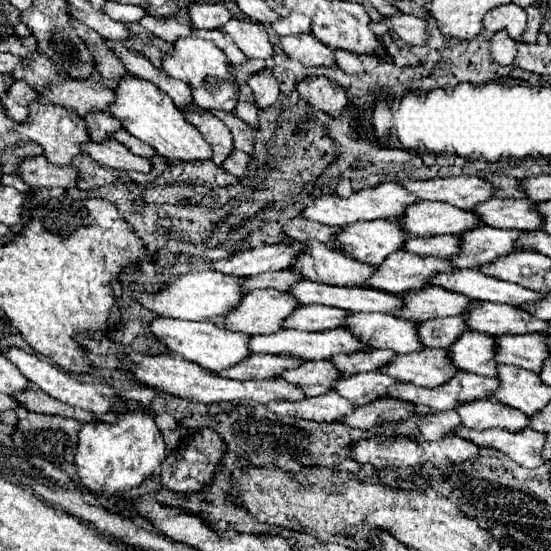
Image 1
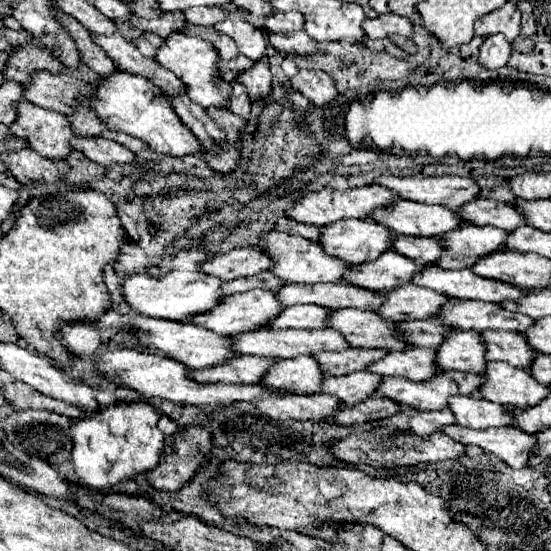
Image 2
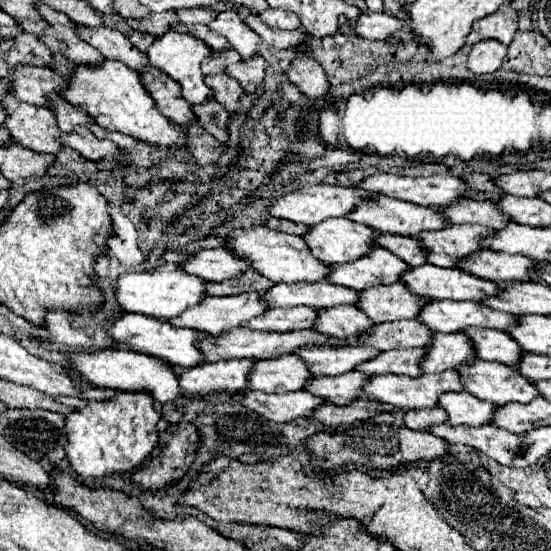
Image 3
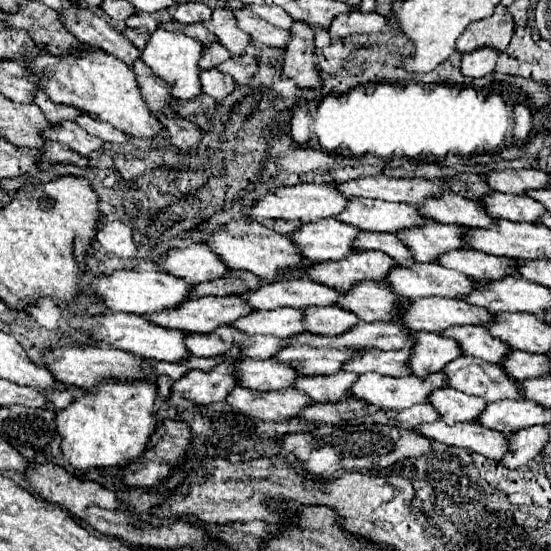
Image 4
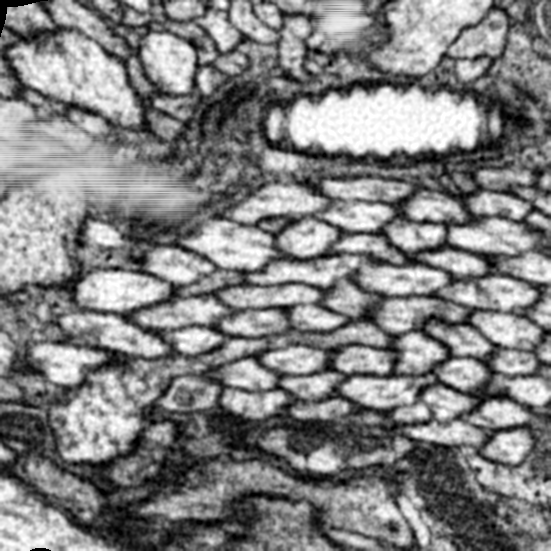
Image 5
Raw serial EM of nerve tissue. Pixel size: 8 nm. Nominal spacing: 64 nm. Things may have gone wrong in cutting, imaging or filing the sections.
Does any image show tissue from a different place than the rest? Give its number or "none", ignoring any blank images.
none

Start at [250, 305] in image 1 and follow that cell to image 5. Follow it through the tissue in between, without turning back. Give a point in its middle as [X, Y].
[198, 311]

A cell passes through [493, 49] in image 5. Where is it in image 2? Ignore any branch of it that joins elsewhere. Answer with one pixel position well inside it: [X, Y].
[506, 21]

